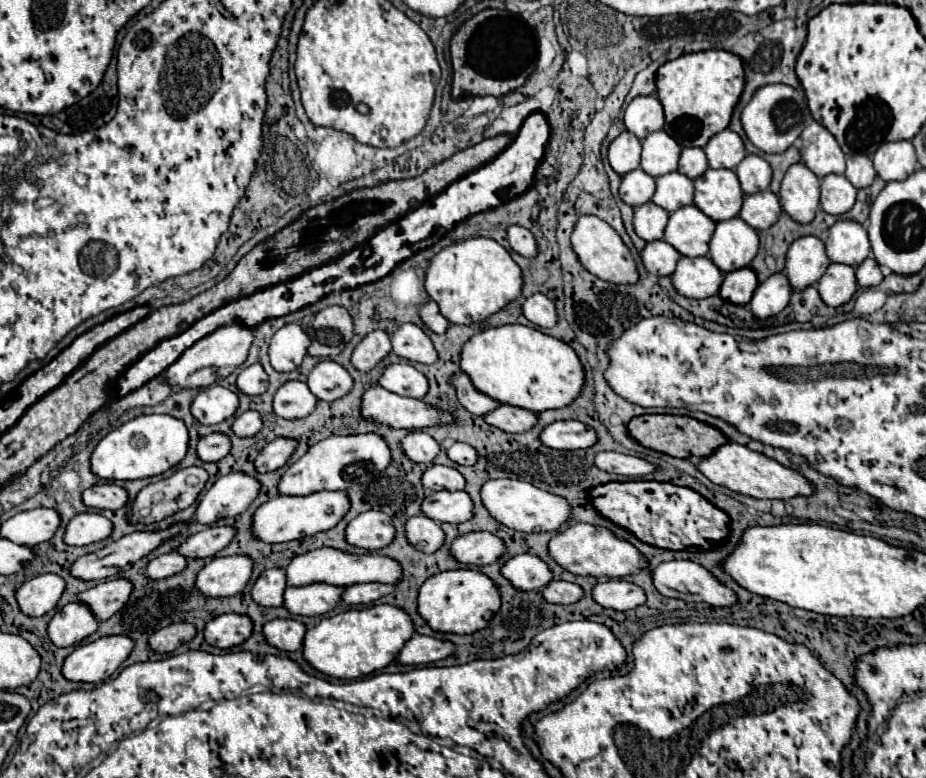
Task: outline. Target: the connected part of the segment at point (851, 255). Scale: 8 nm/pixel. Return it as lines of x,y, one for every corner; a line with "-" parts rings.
836,221
824,241
826,255
832,263
858,267
870,255
866,229
856,221

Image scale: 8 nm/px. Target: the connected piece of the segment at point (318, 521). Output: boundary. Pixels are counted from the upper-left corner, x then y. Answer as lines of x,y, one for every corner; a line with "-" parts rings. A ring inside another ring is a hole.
320,491
306,497
274,497
262,503
252,515
252,537
262,543
286,543
292,539
302,539
318,531
332,529
342,515
348,511
350,503
342,491

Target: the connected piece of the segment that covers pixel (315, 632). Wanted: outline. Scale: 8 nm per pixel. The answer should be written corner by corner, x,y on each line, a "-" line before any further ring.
374,605
368,609
350,609
334,617
326,617
316,627
308,629
302,641
302,655
316,671
328,677
360,679
390,665
412,635
410,617
398,607

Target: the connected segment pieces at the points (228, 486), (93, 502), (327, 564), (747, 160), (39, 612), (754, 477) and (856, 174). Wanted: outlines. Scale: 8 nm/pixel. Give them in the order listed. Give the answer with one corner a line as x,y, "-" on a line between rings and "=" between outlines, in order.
230,473
220,477
198,503
196,523
212,525
218,519
244,513
248,505
256,499
258,489
258,481
244,473
=
94,485
82,493
86,507
120,509
128,501
128,493
116,485
=
322,547
298,555
286,567
286,585
302,587
312,583
328,583
336,587
350,587
356,583
388,583
394,585
400,579
400,565
394,559
382,555
352,555
344,551
336,551
332,547
=
746,155
742,163
736,167
736,175
744,195
754,195
758,191
764,191
772,181
770,165
758,155
=
52,573
38,575
34,579
24,581
16,589
16,601
24,615
42,617
44,613
56,607
64,589
66,589
66,583
58,575
52,575
=
724,443
712,455
700,457
698,471
706,475
714,485
726,487
730,491
750,495
754,499
790,499
796,495
810,495
814,491
812,483
806,481
798,471
788,469
762,453
754,453
738,443
=
852,155
846,161
846,173
844,175
856,189
864,189
874,181
876,171
874,171
872,161
866,155

